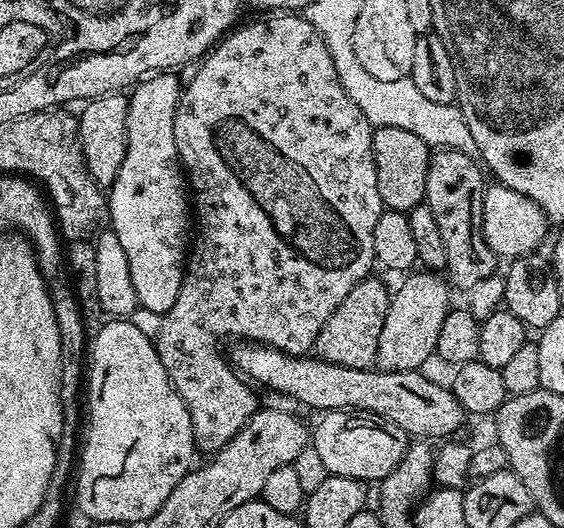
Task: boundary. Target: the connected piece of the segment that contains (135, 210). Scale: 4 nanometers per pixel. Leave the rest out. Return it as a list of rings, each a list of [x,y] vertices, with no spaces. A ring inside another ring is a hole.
[[[161,71],[156,75],[146,76],[128,94],[127,151],[123,155],[119,175],[113,180],[107,193],[108,224],[113,233],[119,235],[119,243],[127,255],[137,304],[142,310],[145,308],[147,312],[157,313],[156,315],[163,315],[171,311],[171,307],[175,307],[175,299],[179,299],[179,291],[185,278],[187,250],[191,245],[191,193],[187,188],[187,177],[175,143],[175,111],[183,88],[182,82],[177,82],[177,75],[173,71]]]

